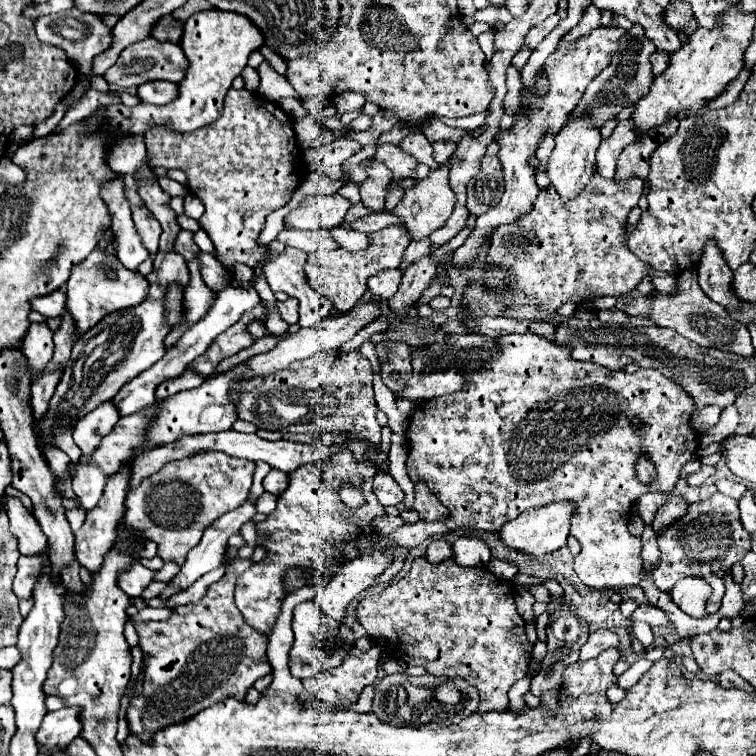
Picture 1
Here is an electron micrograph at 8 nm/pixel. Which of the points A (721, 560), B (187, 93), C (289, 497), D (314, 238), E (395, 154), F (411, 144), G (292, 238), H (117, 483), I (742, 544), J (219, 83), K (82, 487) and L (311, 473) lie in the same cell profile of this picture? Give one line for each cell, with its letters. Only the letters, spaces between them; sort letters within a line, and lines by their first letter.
A I
B J
C L
D G
E
F
H
K

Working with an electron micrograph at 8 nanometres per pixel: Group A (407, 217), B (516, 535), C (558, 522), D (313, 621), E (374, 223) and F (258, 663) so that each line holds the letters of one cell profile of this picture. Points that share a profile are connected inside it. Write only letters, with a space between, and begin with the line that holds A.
A
B C
D
E
F

